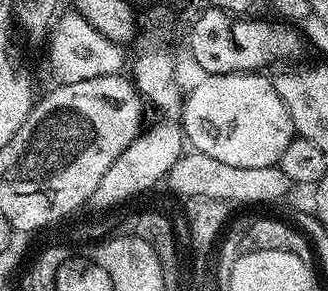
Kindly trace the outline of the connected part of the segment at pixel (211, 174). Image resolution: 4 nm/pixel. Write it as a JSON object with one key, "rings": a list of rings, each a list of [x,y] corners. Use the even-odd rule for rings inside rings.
{"rings":[[[191,150],[189,153],[183,153],[172,165],[168,176],[168,184],[176,194],[182,195],[186,199],[192,197],[216,197],[217,199],[229,199],[235,204],[238,203],[274,203],[277,199],[282,199],[286,195],[286,190],[292,187],[288,177],[284,177],[282,170],[278,166],[261,167],[260,169],[244,169],[240,165],[228,165],[225,161],[216,161],[216,157],[208,157],[204,153]]]}

